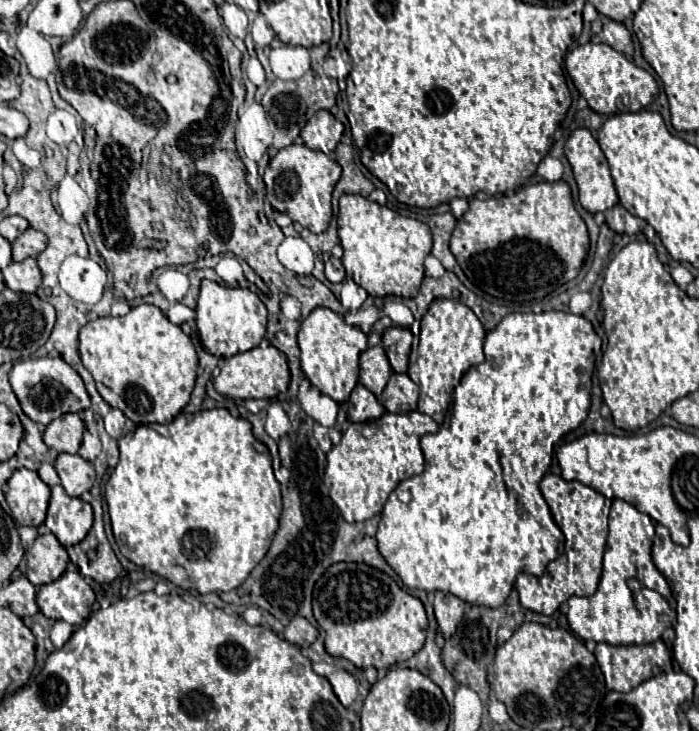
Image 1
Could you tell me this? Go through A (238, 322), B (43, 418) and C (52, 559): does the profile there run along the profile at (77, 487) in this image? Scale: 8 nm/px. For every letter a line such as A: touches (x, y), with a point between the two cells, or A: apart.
A: apart
B: apart
C: apart

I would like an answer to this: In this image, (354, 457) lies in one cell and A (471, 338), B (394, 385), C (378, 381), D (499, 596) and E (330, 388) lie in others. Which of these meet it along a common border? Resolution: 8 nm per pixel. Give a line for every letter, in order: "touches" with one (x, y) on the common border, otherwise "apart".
A: touches (429, 415)
B: touches (401, 413)
C: apart
D: touches (417, 473)
E: apart

